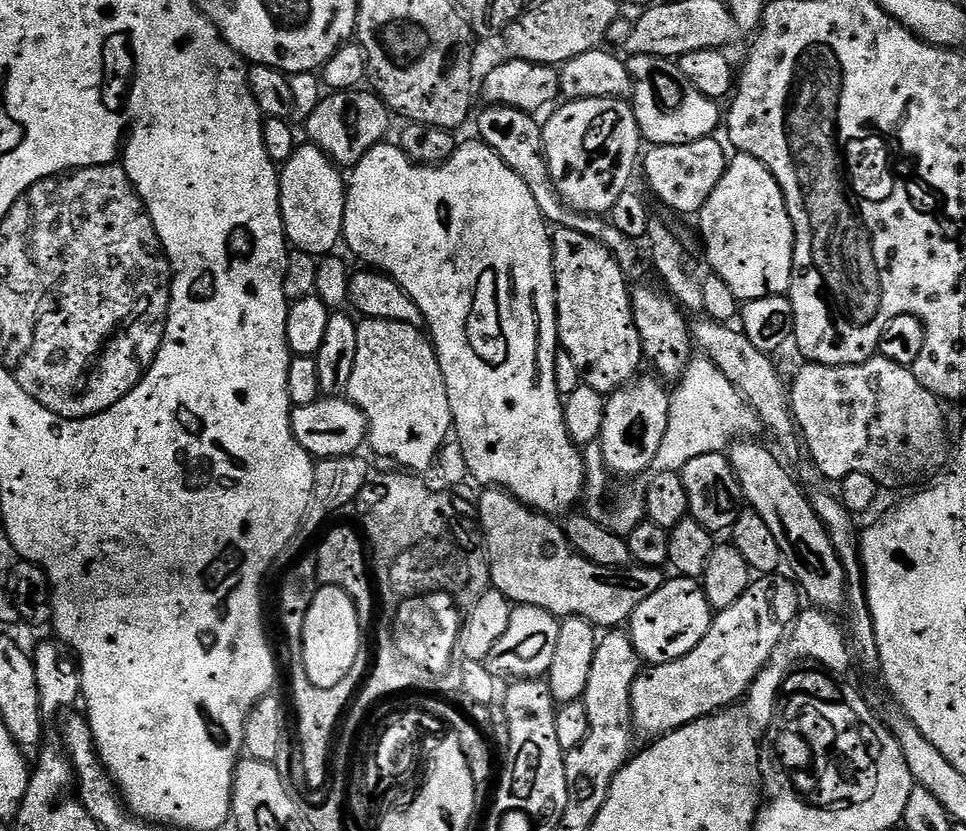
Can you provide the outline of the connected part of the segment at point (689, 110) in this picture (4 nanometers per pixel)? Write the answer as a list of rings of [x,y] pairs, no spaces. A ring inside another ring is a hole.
[[[628,56],[626,67],[632,79],[630,103],[640,127],[640,135],[649,145],[707,140],[715,133],[712,131],[719,124],[721,127],[721,105],[693,86],[686,74],[682,74],[675,59],[662,56]]]

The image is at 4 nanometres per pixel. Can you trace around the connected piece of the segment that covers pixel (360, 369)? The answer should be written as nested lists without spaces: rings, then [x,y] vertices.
[[[364,318],[357,323],[356,329],[358,354],[354,357],[354,374],[350,374],[346,396],[357,404],[368,419],[367,443],[372,443],[372,448],[378,455],[393,460],[396,463],[393,465],[416,474],[427,473],[435,462],[436,455],[440,453],[441,446],[453,431],[446,378],[436,357],[436,349],[433,348],[431,339],[415,324]]]

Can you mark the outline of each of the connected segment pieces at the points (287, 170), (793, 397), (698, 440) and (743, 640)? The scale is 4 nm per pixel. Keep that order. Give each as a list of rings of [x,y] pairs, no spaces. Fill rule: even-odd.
[[[304,142],[279,169],[279,174],[280,213],[289,245],[297,252],[317,258],[335,253],[336,243],[341,243],[344,234],[346,180],[341,169],[321,148]]]
[[[876,354],[874,357],[860,365],[838,365],[814,364],[811,362],[801,363],[790,380],[790,411],[796,428],[802,435],[802,442],[808,446],[808,452],[812,455],[812,464],[828,480],[839,482],[845,480],[850,474],[870,474],[877,485],[888,488],[896,488],[899,484],[916,484],[927,476],[935,477],[947,465],[950,459],[950,440],[948,444],[948,424],[944,421],[945,405],[937,396],[930,394],[918,378],[914,378],[911,367],[890,362],[886,357]]]
[[[703,354],[689,359],[673,388],[676,389],[670,392],[672,405],[666,438],[662,438],[662,446],[658,446],[654,463],[656,472],[679,472],[686,466],[686,462],[690,462],[690,458],[711,452],[724,452],[737,438],[752,434],[758,428],[756,413],[741,398],[740,391]]]
[[[764,574],[753,579],[746,594],[742,594],[734,606],[713,615],[710,630],[706,630],[706,638],[702,638],[702,642],[698,642],[690,654],[677,660],[667,660],[665,664],[645,667],[637,676],[632,684],[632,722],[635,731],[645,732],[648,738],[659,738],[665,732],[672,732],[675,728],[735,705],[747,693],[754,678],[758,678],[760,671],[770,662],[774,650],[786,635],[785,626],[794,623],[801,611],[802,593],[787,575]]]

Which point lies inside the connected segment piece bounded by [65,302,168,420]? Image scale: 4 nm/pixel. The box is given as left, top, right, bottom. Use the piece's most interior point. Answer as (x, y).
(129, 358)

